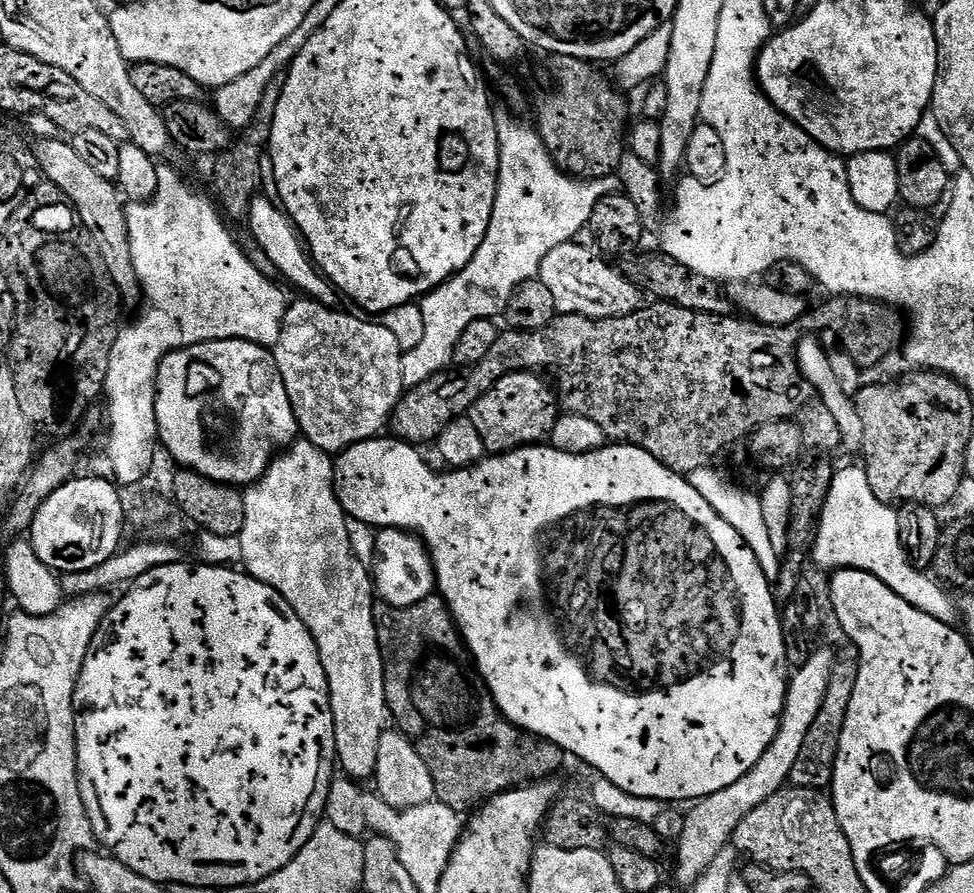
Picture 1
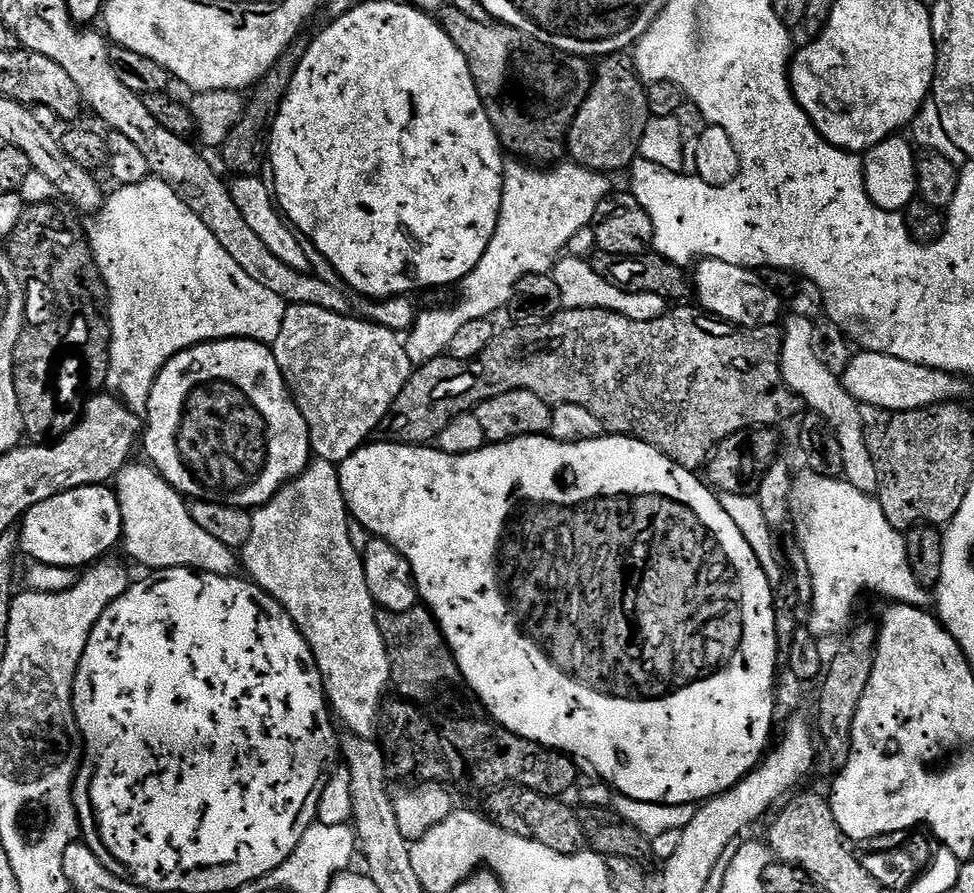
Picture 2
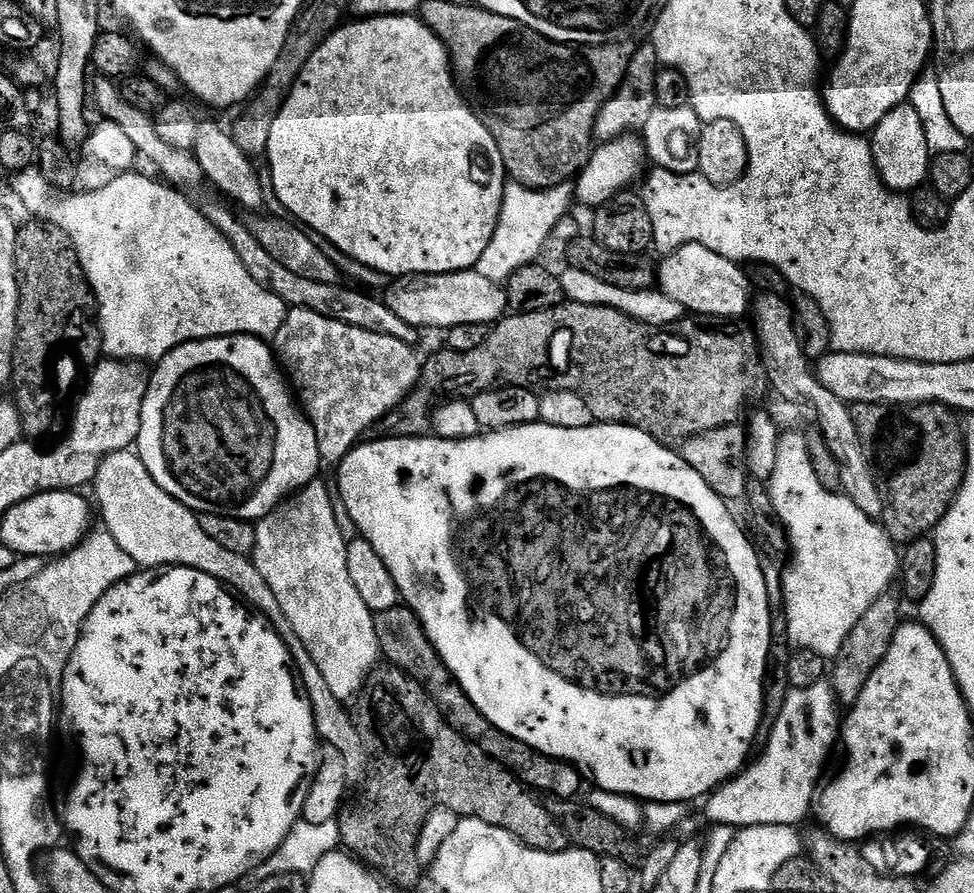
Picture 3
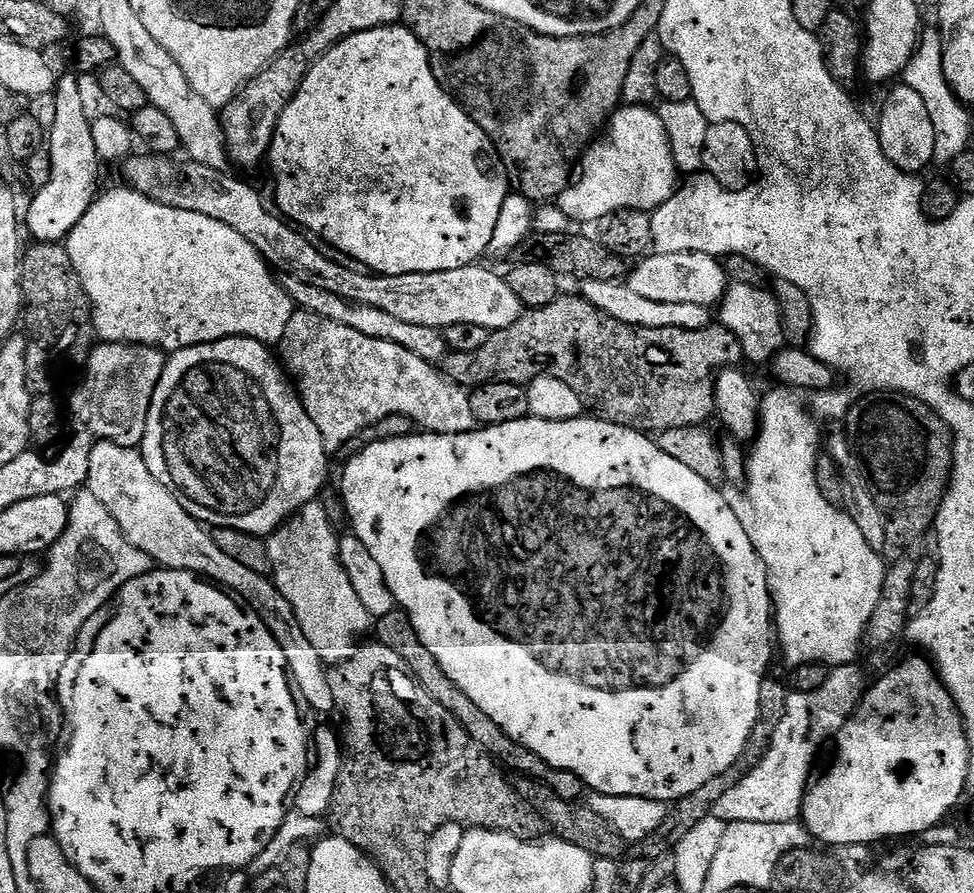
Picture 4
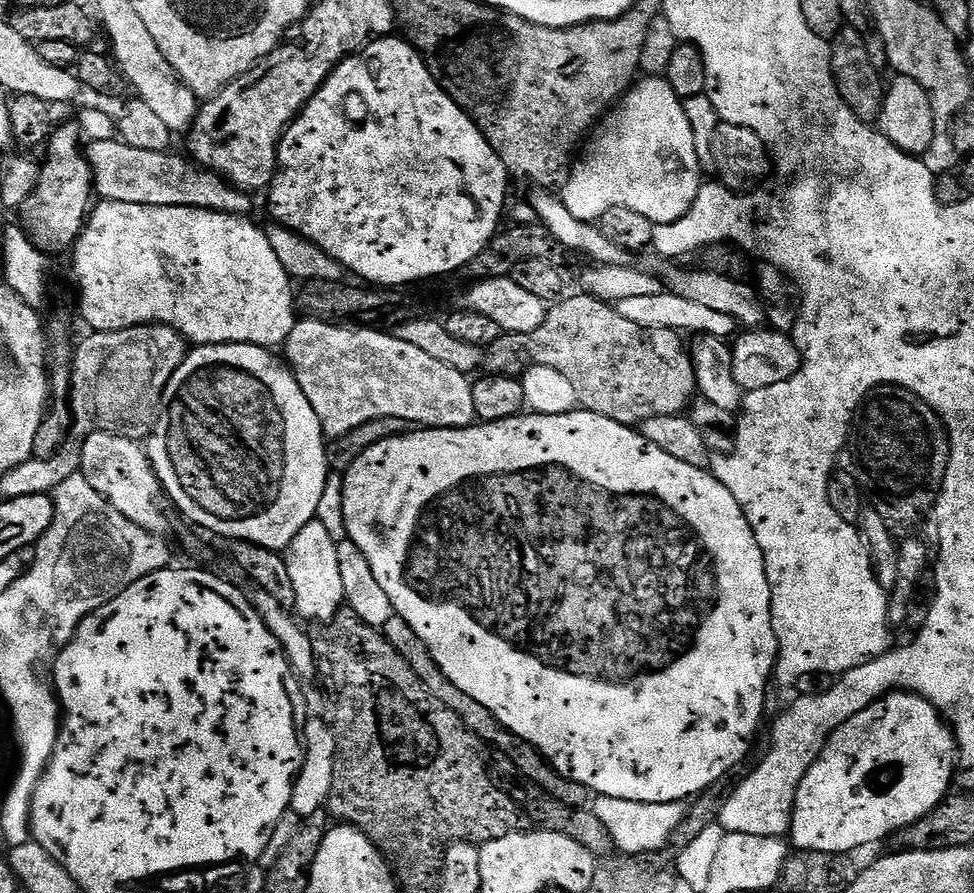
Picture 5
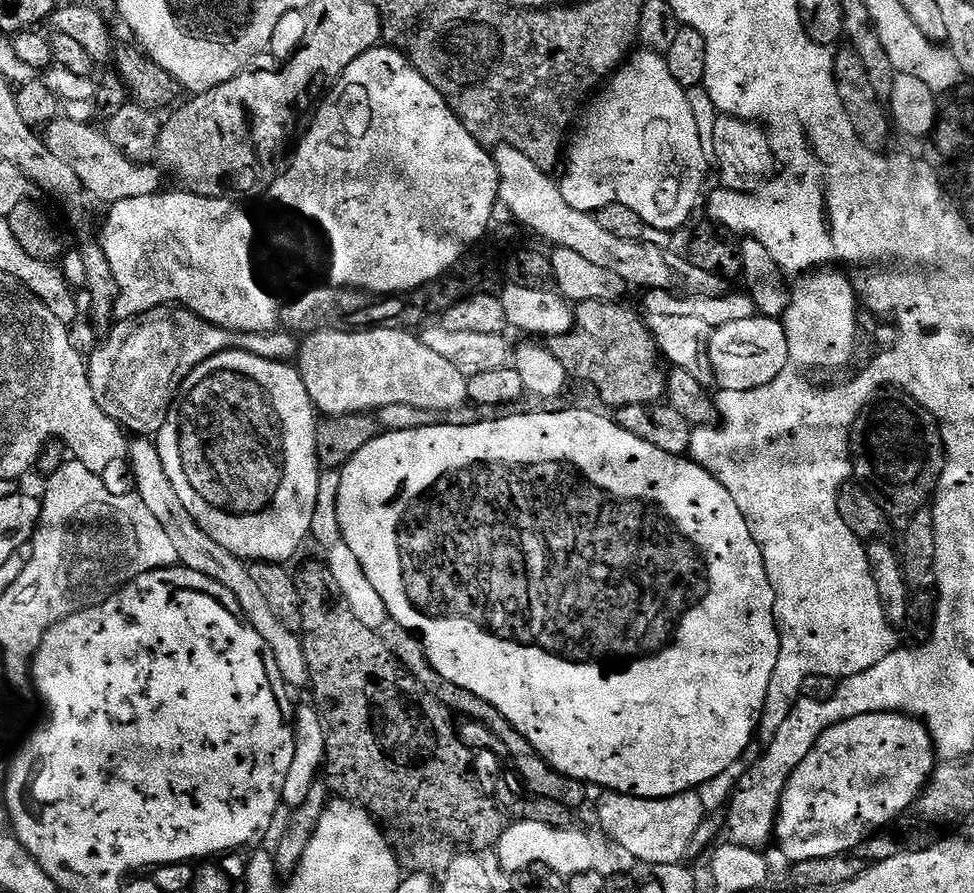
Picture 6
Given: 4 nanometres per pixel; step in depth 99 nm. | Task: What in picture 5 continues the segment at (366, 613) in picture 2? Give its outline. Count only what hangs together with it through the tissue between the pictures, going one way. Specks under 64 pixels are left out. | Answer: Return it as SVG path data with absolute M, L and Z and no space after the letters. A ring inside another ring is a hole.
M317 518L311 520L306 526L302 526L302 530L294 534L294 542L290 542L290 546L282 552L286 571L290 573L290 583L294 586L296 599L294 608L305 621L308 619L316 620L315 622L327 622L341 611L345 603L342 570L338 570L337 541L332 540L322 520Z

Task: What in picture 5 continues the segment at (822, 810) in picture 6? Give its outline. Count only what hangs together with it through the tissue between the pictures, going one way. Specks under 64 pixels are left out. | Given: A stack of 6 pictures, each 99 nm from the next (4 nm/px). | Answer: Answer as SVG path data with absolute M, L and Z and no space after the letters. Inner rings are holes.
M889 692L866 710L854 714L824 743L820 757L810 766L796 791L792 807L790 844L802 852L855 853L855 848L887 841L900 828L908 828L937 808L949 795L958 772L955 735L942 713L917 692Z

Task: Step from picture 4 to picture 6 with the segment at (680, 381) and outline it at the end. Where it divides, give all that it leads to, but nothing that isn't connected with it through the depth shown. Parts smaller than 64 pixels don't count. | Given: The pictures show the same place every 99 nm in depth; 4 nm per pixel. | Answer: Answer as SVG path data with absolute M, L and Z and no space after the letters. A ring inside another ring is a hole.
M591 300L575 305L576 323L572 331L550 340L554 358L562 362L569 377L573 381L589 380L608 410L659 404L668 391L666 364L645 317L626 305L614 300Z

